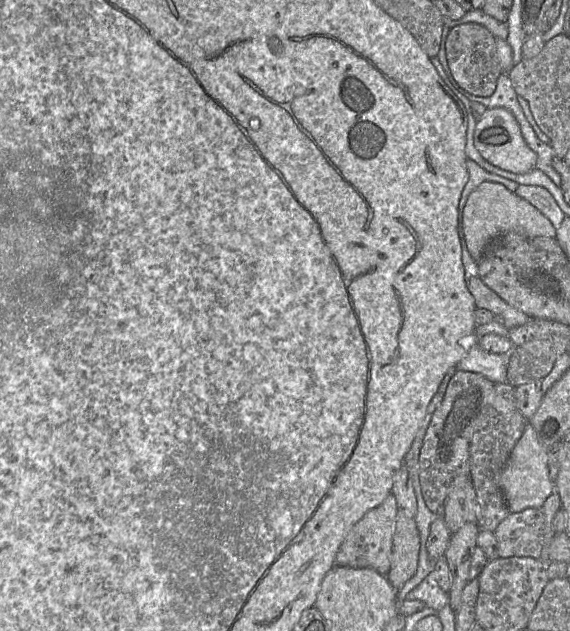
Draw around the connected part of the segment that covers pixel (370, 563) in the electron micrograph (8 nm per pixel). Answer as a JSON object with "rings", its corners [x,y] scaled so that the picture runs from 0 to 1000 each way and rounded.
{"rings":[[[682,783],[665,802],[647,808],[616,837],[589,878],[588,894],[623,902],[649,900],[679,913],[686,895],[689,843],[696,813],[695,789],[689,783]]]}

